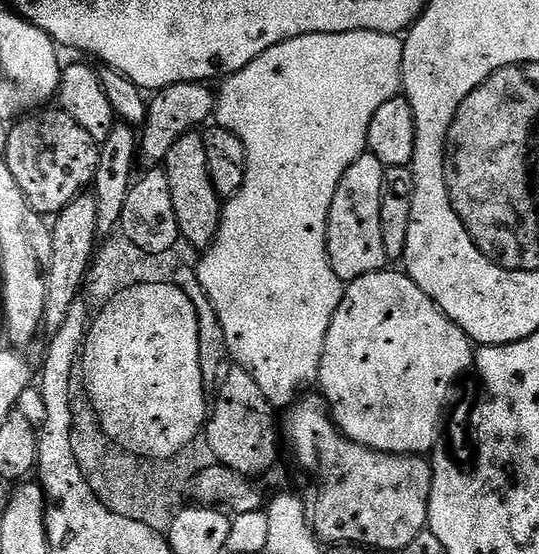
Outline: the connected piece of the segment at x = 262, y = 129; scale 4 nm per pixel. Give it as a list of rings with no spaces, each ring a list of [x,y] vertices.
[[[351,31],[350,33],[326,33],[325,35],[303,35],[302,37],[294,37],[287,39],[284,43],[274,45],[270,49],[266,49],[266,53],[262,53],[254,61],[250,61],[250,65],[246,65],[241,71],[235,71],[233,75],[227,76],[219,84],[218,94],[216,96],[216,110],[214,119],[219,126],[226,128],[230,133],[234,133],[242,141],[244,152],[246,153],[246,163],[244,165],[244,184],[235,195],[231,196],[223,204],[222,214],[220,216],[220,228],[216,234],[215,241],[212,246],[203,252],[204,255],[200,259],[200,264],[195,264],[195,271],[198,281],[201,282],[202,289],[208,295],[213,309],[216,310],[218,321],[221,328],[224,330],[225,345],[227,354],[232,359],[236,358],[235,362],[244,371],[250,373],[250,377],[254,377],[254,381],[258,381],[258,389],[262,389],[262,393],[268,398],[269,403],[273,408],[284,409],[296,402],[298,396],[305,390],[303,389],[307,383],[315,384],[320,373],[320,362],[322,361],[322,353],[326,345],[326,333],[330,329],[330,321],[334,321],[334,313],[338,309],[338,305],[344,296],[346,286],[345,280],[338,277],[338,273],[334,273],[334,269],[330,265],[330,257],[328,256],[328,218],[330,217],[330,205],[334,201],[334,193],[338,193],[338,185],[342,181],[342,177],[346,173],[346,169],[350,169],[350,165],[354,165],[354,161],[358,161],[358,157],[368,151],[368,130],[370,129],[370,121],[374,121],[374,113],[378,113],[378,109],[382,109],[382,105],[386,105],[386,101],[397,98],[401,94],[402,84],[404,81],[404,71],[402,70],[402,61],[404,60],[404,39],[400,35],[387,35],[386,33],[374,33],[373,31]]]

